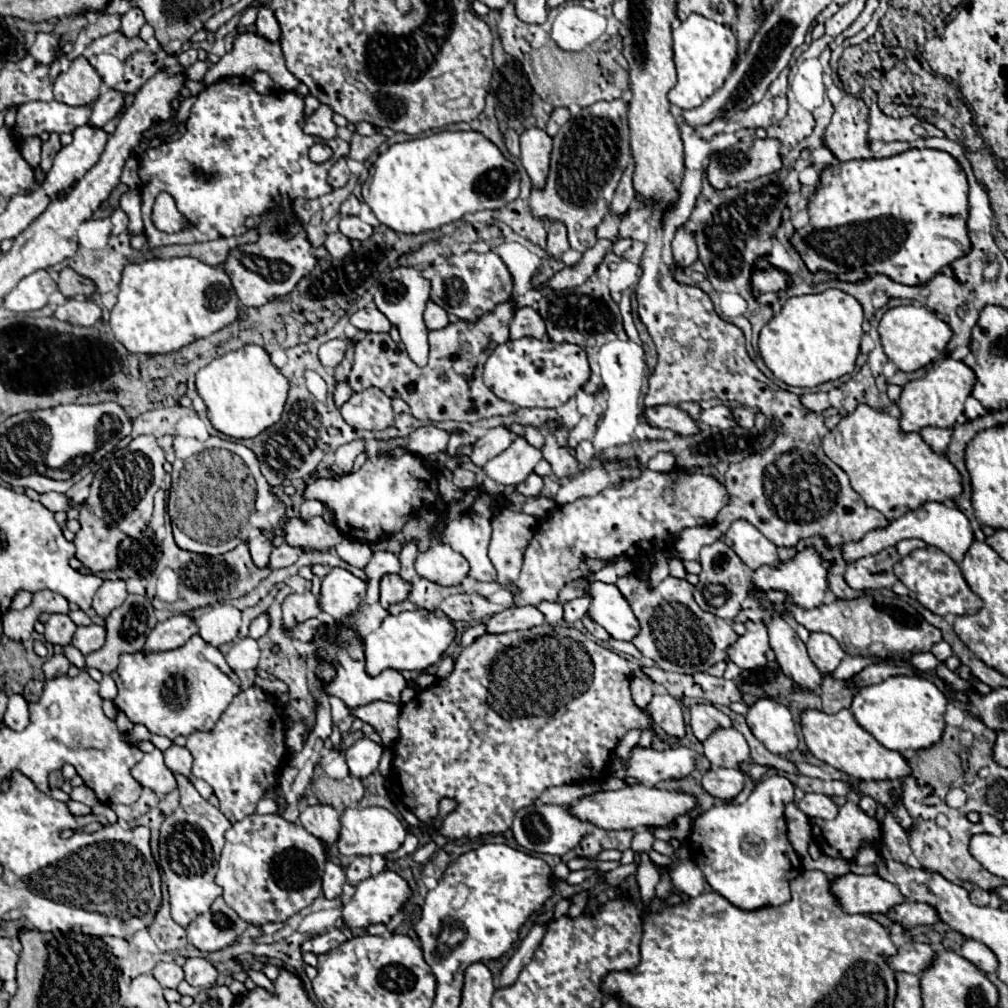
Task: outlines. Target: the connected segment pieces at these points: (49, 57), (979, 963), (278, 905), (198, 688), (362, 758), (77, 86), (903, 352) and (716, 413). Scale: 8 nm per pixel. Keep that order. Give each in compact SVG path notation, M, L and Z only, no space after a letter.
M37 33L37 39L29 47L29 53L37 59L37 63L51 65L59 53L59 41L53 33Z
M967 939L967 941L963 943L961 955L963 955L967 961L971 961L975 967L979 967L983 973L993 973L993 971L997 971L997 965L999 965L999 963L997 963L995 953L993 953L987 945L983 945L983 943L975 941L975 939Z
M247 815L243 821L233 823L225 833L225 847L219 861L217 885L223 887L225 903L247 923L263 925L267 921L287 921L291 915L309 907L321 891L321 877L325 869L325 847L317 837L311 837L301 825L285 821L281 815Z
M193 635L183 647L163 651L163 653L133 653L133 655L123 655L119 659L117 667L117 697L113 699L113 705L121 711L127 713L131 723L143 723L151 733L165 735L171 741L177 739L179 735L191 735L195 731L211 731L215 723L219 721L221 713L229 707L231 699L241 691L239 689L239 679L227 665L225 657L221 655L219 649L207 645L199 635Z
M367 737L359 739L359 741L357 741L353 747L349 747L347 753L345 753L345 759L347 759L347 765L349 765L351 775L363 779L363 777L371 775L373 771L377 771L381 753L383 753L383 747L377 745L375 741L371 741L371 739L367 739Z
M77 57L69 71L55 79L53 93L55 101L71 107L85 107L101 95L101 77L85 57Z
M901 305L901 307L889 309L883 315L879 323L879 335L881 335L883 351L889 357L889 361L893 361L901 371L915 371L939 357L939 353L953 337L953 331L945 321L941 321L935 313L927 311L925 307Z
M715 405L715 407L711 407L711 409L703 409L703 411L701 411L701 421L707 423L707 425L711 425L711 427L729 429L729 427L735 427L733 417L729 419L729 415L731 415L729 407L725 407L725 405Z

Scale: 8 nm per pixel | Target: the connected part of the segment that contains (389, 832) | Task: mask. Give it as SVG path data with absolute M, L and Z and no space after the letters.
M351 807L343 811L341 817L341 833L339 833L339 851L343 855L385 855L391 851L397 851L407 833L421 837L423 829L421 827L403 827L403 823L387 809L383 807Z

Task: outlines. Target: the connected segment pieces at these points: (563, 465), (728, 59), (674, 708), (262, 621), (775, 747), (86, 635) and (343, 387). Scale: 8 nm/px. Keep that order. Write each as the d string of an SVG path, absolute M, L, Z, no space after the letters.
M547 421L541 427L545 429L543 459L551 463L551 469L559 479L573 477L579 471L579 463L575 457L571 457L569 447L567 447L569 431L559 421Z
M689 15L687 21L673 29L673 63L677 69L677 85L669 91L669 101L681 109L695 109L715 95L729 77L737 57L737 37L731 27L719 25L703 15Z
M655 695L651 703L645 707L645 711L651 715L653 723L661 727L669 737L681 739L685 735L685 723L681 705L671 695Z
M263 613L263 615L259 615L259 617L251 623L251 627L249 627L249 635L251 635L253 639L259 639L259 637L263 637L263 635L267 633L269 625L271 625L269 615L267 615L267 613Z
M759 699L749 707L747 725L753 735L775 755L795 751L799 737L791 711L775 699Z
M89 625L89 627L77 627L73 635L73 645L83 653L89 655L97 649L101 649L105 643L105 629L99 625Z
M337 383L337 387L335 387L335 405L341 409L349 401L351 395L353 395L353 391L347 383Z

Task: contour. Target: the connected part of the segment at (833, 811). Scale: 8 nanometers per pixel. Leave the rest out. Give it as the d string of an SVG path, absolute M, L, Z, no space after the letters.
M807 793L797 807L807 815L807 817L821 817L821 819L835 819L839 813L839 807L833 803L831 797L819 795L819 793Z

